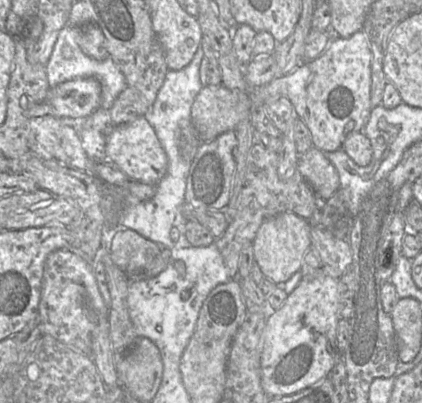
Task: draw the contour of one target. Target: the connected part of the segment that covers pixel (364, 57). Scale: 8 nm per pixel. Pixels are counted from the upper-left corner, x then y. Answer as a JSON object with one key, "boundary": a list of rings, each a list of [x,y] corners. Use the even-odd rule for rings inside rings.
{"boundary":[[[361,29],[348,38],[333,38],[321,55],[291,73],[250,89],[250,99],[253,105],[265,105],[287,97],[308,127],[313,147],[323,152],[336,151],[342,148],[349,132],[360,132],[369,120],[371,61],[369,39]]]}

